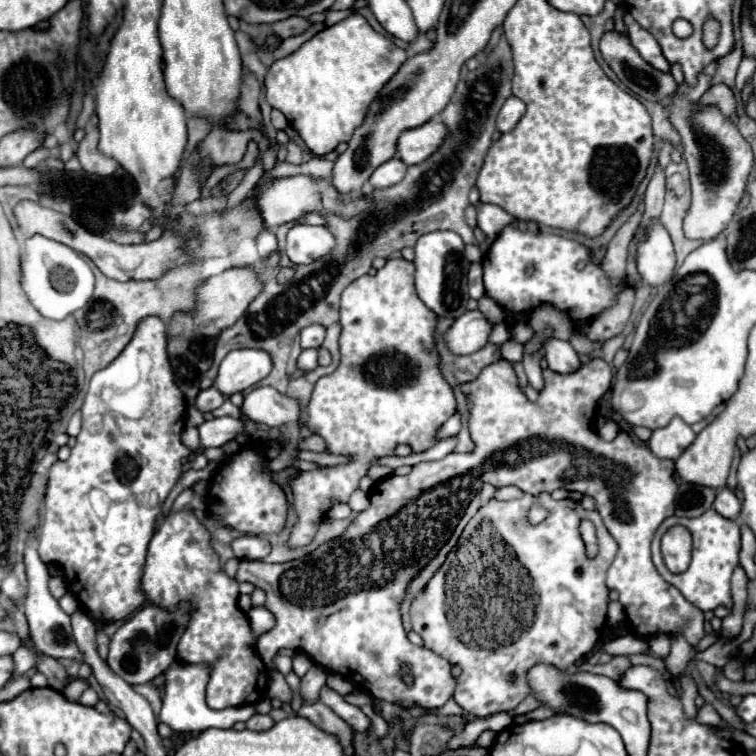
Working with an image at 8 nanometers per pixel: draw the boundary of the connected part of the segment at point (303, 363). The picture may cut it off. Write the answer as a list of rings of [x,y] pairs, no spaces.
[[[307,348],[307,350],[301,352],[297,366],[301,370],[307,370],[309,372],[309,370],[313,370],[317,366],[317,356],[319,356],[319,348]]]

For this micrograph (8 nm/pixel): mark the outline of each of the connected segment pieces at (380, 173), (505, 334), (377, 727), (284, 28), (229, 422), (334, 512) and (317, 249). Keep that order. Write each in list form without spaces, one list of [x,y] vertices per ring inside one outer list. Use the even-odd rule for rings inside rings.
[[[395,156],[387,162],[383,162],[369,178],[369,184],[373,188],[389,188],[389,186],[395,186],[397,182],[401,182],[405,178],[405,172],[407,172],[407,166]]]
[[[505,323],[497,324],[489,336],[488,342],[502,345],[511,338],[510,328]]]
[[[370,705],[360,707],[363,712],[371,719],[371,726],[377,737],[385,736],[389,731],[388,722],[377,714]]]
[[[291,16],[289,20],[279,20],[277,24],[273,24],[273,34],[279,36],[279,38],[291,38],[291,36],[297,36],[301,32],[305,32],[311,24],[305,20],[305,18],[299,18],[299,16]]]
[[[215,418],[211,422],[203,422],[203,426],[199,426],[199,438],[203,448],[211,448],[211,446],[223,446],[225,442],[233,440],[243,428],[243,420],[235,420],[235,418]]]
[[[335,502],[329,510],[327,510],[327,518],[347,518],[351,514],[351,508],[343,502]]]
[[[295,224],[287,232],[285,252],[295,264],[311,264],[333,250],[333,234],[325,226]]]

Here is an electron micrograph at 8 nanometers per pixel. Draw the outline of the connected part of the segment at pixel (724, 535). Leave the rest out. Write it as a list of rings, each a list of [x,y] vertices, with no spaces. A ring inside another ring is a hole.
[[[709,508],[709,512],[697,516],[697,518],[677,518],[671,516],[667,518],[655,538],[653,538],[653,564],[659,570],[659,574],[673,584],[675,588],[679,588],[679,592],[697,608],[705,610],[715,610],[717,606],[733,606],[731,600],[731,574],[733,570],[739,566],[739,524],[735,520],[729,520],[725,516],[721,516],[719,512],[715,512],[713,508]],[[671,526],[685,526],[691,536],[693,536],[693,556],[691,556],[691,564],[685,572],[681,574],[673,574],[665,568],[663,558],[661,558],[661,536],[671,528]]]

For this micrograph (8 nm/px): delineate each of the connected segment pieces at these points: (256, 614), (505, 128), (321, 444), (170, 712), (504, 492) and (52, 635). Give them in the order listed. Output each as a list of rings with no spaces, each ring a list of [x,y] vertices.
[[[255,606],[247,614],[249,614],[249,628],[253,636],[253,646],[255,646],[259,636],[269,632],[275,626],[275,616],[265,606]]]
[[[509,96],[507,102],[503,104],[499,116],[497,116],[497,130],[503,132],[503,134],[511,132],[517,126],[517,122],[521,120],[523,114],[525,114],[525,104],[519,98]]]
[[[313,434],[311,438],[301,440],[299,442],[299,448],[301,450],[313,450],[313,452],[325,452],[327,450],[327,444],[325,444],[325,440],[319,434]]]
[[[171,664],[169,670],[165,672],[165,696],[163,696],[163,710],[159,714],[159,720],[167,726],[171,726],[175,732],[187,734],[201,734],[209,728],[231,728],[235,722],[247,722],[255,710],[253,706],[239,706],[239,708],[225,708],[221,712],[211,710],[205,704],[205,686],[209,682],[211,666],[209,664]]]
[[[505,486],[505,488],[499,488],[495,498],[499,500],[513,500],[513,498],[521,498],[523,496],[523,490],[517,488],[517,486]]]
[[[35,532],[29,534],[27,542],[25,542],[25,550],[23,550],[23,558],[25,558],[25,566],[27,566],[27,578],[29,578],[29,594],[25,600],[25,616],[29,620],[29,630],[31,630],[31,638],[35,644],[37,652],[43,652],[51,658],[71,658],[77,662],[83,662],[83,652],[77,648],[77,642],[73,638],[71,632],[71,620],[69,616],[59,608],[57,600],[51,596],[47,582],[49,582],[49,572],[47,566],[41,562],[39,554],[37,554],[37,542],[35,542]]]

